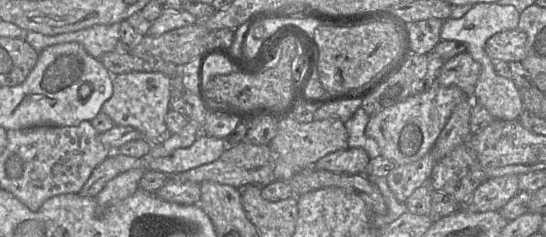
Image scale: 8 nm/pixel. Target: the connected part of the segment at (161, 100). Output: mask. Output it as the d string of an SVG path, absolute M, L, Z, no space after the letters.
M131 72L113 76L112 96L103 104L101 111L108 115L116 126L131 126L151 144L157 144L168 134L165 116L168 112L172 79L159 72Z

